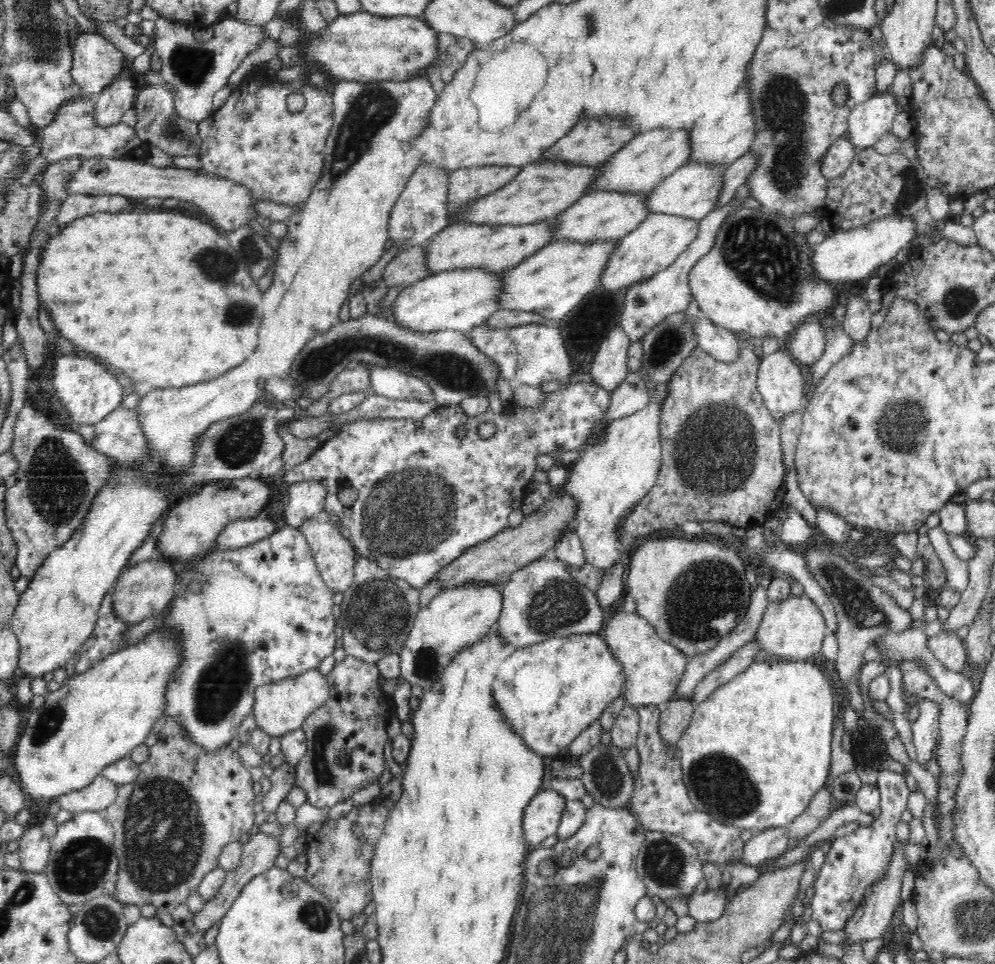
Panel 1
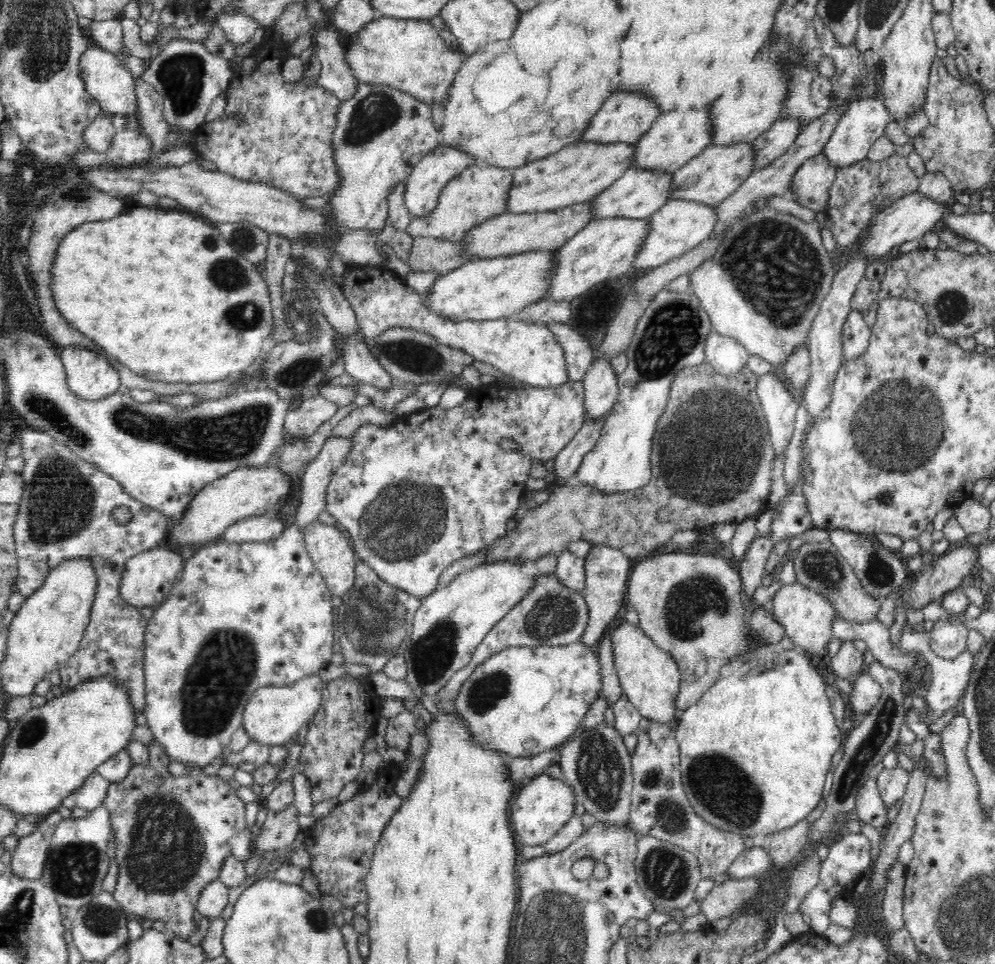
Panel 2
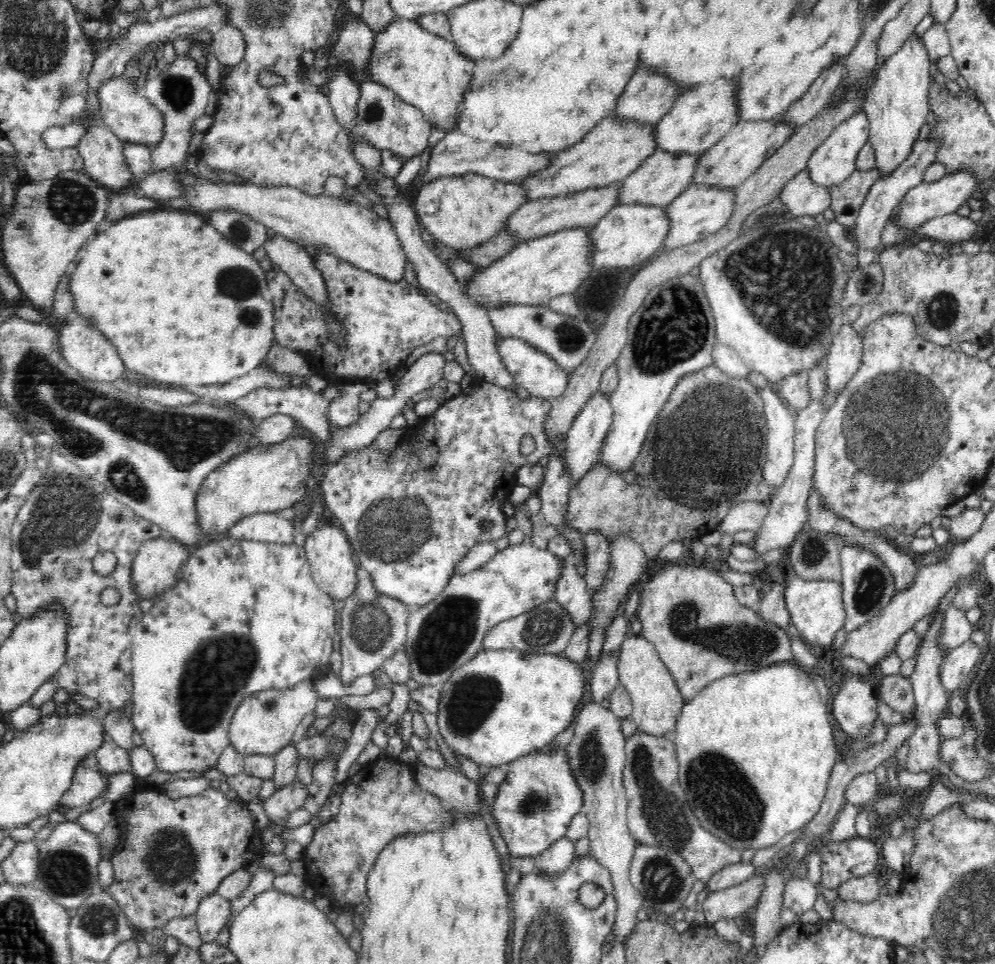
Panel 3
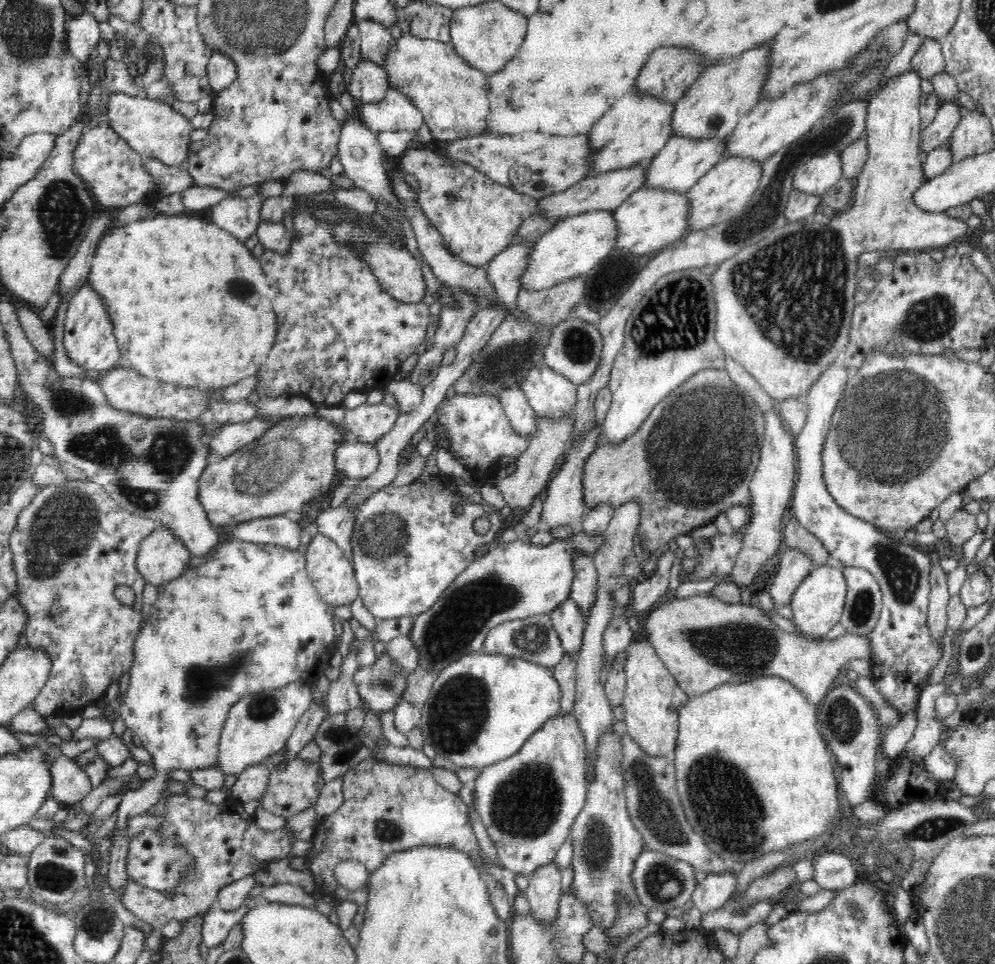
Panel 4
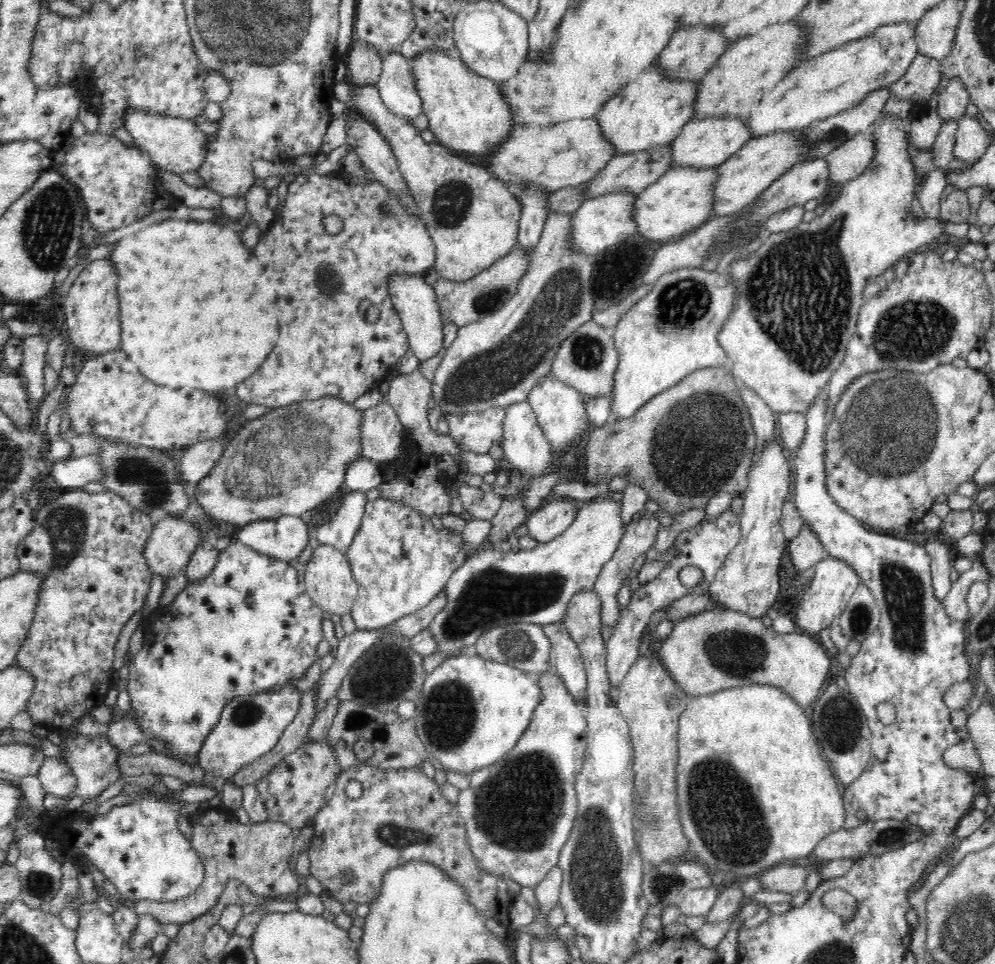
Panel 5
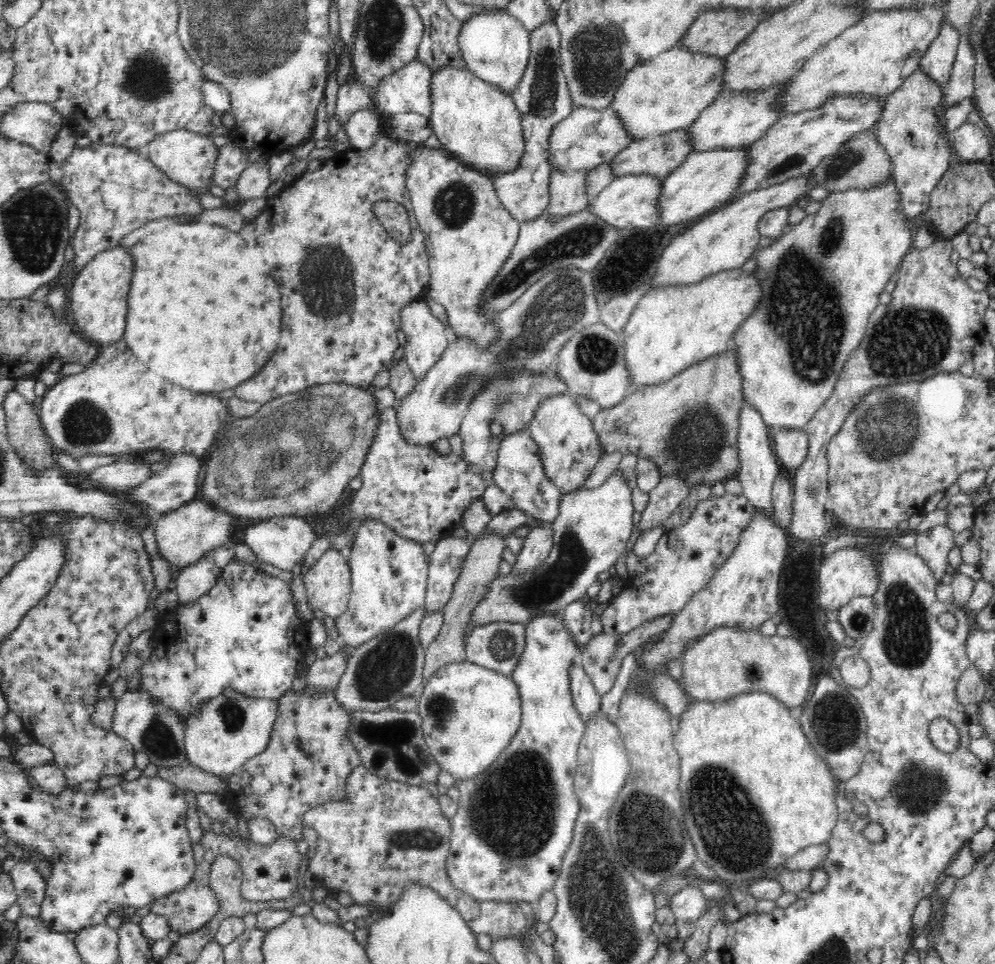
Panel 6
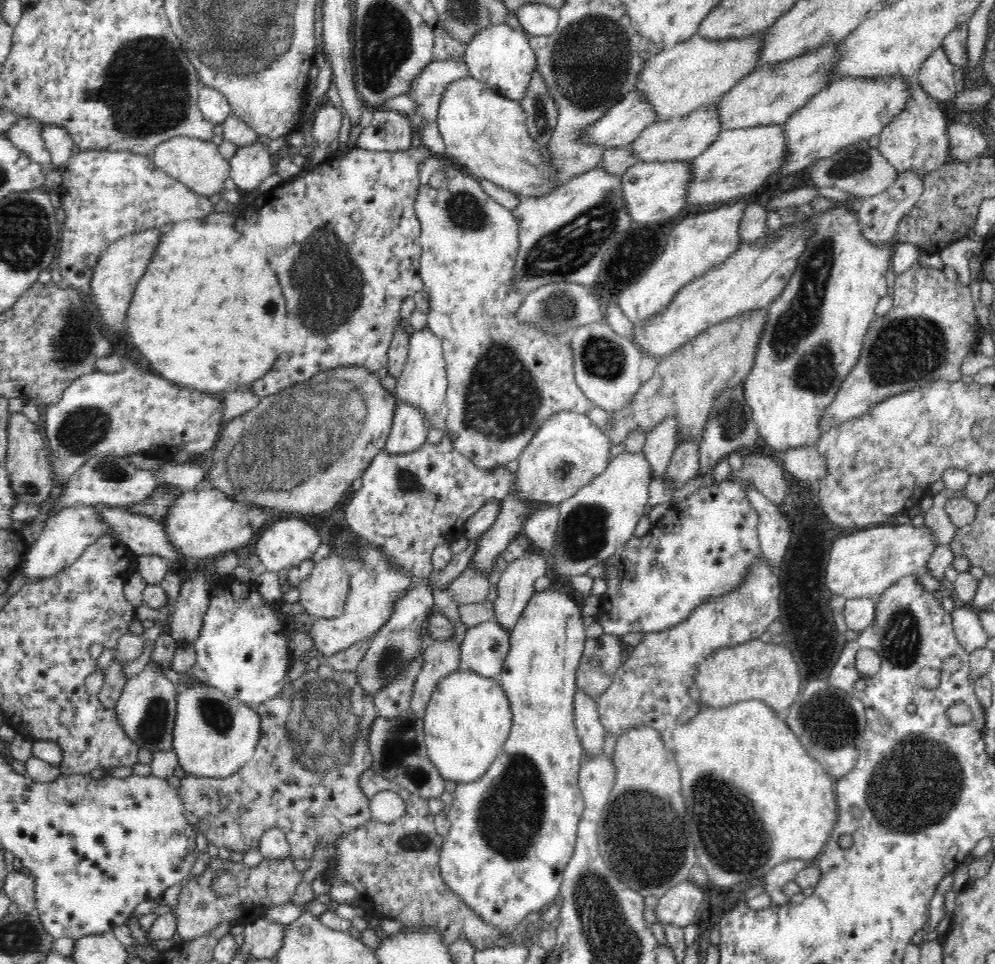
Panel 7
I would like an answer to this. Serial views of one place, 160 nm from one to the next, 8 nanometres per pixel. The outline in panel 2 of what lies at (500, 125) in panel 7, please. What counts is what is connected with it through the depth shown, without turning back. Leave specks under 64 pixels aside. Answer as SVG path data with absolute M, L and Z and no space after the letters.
M390 17L372 19L367 25L348 37L340 33L347 65L360 83L386 85L398 89L416 100L447 104L448 89L455 81L456 73L463 64L463 53L452 49L428 19L404 20Z

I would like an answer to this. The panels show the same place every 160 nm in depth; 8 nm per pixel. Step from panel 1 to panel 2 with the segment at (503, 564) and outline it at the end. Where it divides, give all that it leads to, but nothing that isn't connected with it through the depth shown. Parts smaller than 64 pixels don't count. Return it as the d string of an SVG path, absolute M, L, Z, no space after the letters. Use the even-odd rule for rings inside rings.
M708 362L690 367L679 374L675 385L670 389L664 414L656 424L650 458L652 476L646 486L618 494L607 494L607 491L598 490L587 483L575 481L559 484L544 504L527 510L514 530L506 537L494 541L485 550L484 563L518 559L526 565L535 564L541 556L560 555L568 549L570 542L576 541L588 541L593 545L610 544L610 547L620 549L629 559L642 560L652 554L644 552L642 546L636 548L636 542L642 542L644 538L656 542L656 546L664 546L680 528L696 530L698 526L712 526L720 522L738 524L754 517L764 508L769 508L771 468L775 458L768 423L764 420L765 414L755 390L757 377L748 364L734 374L720 374ZM662 514L666 514L664 520L660 520ZM618 524L628 524L620 528L620 532L628 532L630 542L618 542ZM666 524L674 524L676 530L666 528Z

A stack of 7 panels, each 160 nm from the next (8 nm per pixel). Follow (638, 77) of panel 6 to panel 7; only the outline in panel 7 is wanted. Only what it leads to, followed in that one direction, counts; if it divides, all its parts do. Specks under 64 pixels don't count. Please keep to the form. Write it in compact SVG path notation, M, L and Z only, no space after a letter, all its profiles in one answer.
M757 31L745 35L744 38L712 39L704 38L698 34L692 35L688 40L672 45L660 54L654 54L640 71L635 90L643 94L653 106L656 121L684 118L692 110L701 107L716 106L723 94L726 94L743 76L751 73L759 61L760 49L763 49L763 38L766 31Z

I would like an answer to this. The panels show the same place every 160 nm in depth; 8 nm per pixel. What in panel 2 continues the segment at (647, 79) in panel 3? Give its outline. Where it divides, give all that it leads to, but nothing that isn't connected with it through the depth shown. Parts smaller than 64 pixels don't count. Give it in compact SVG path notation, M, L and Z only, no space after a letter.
M626 90L610 94L610 98L607 98L600 110L594 114L590 126L578 142L636 144L645 133L648 133L658 115L660 113L654 101L638 91Z

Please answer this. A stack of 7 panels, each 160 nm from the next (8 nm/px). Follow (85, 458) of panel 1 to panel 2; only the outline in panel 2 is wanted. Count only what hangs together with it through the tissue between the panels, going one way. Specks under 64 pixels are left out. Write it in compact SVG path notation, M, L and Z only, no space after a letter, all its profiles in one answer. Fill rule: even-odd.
M21 425L18 436L21 446L21 456L24 458L24 467L21 475L24 479L24 490L20 502L17 503L18 512L13 524L13 537L15 538L16 560L18 565L17 591L26 600L31 594L40 588L44 579L62 561L79 560L80 557L92 561L96 569L96 592L89 624L84 637L76 651L69 660L59 669L61 685L66 688L86 684L95 681L96 678L109 678L110 682L120 685L124 692L128 693L128 700L132 703L132 709L142 711L146 701L144 700L144 651L145 651L145 628L147 620L138 609L126 603L120 594L120 585L126 563L136 554L150 550L166 542L166 532L170 531L170 521L160 511L130 497L124 491L120 482L112 479L110 475L88 464L72 449L66 448L64 443L54 437L32 427ZM118 506L125 506L133 514L130 521L125 525L118 525L114 518L114 510Z

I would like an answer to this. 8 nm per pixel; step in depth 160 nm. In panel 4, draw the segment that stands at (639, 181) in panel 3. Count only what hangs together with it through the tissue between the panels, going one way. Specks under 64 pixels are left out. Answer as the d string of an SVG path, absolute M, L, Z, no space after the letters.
M672 136L664 149L646 164L648 180L644 186L660 188L662 191L687 192L722 160L726 145L727 143L722 139L690 139L684 136Z

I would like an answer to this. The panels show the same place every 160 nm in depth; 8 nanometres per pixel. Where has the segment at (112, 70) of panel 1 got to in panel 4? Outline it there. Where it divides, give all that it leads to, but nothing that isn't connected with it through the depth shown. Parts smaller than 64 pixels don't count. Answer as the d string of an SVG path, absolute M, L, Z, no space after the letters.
M110 93L106 102L109 127L118 134L141 157L154 158L168 166L184 167L190 152L191 136L193 130L190 120L172 109L172 106L147 98L129 97L124 93Z

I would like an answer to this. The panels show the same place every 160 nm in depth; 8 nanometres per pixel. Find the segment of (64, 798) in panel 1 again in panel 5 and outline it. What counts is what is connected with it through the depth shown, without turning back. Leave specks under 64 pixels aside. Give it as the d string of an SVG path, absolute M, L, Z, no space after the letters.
M45 757L36 775L48 794L65 799L75 794L76 777L73 776L72 769L56 757Z

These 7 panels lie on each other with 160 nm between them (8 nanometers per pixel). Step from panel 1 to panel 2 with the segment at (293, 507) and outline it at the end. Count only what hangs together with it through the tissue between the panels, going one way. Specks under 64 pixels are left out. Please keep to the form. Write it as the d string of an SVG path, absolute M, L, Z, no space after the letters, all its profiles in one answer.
M328 436L322 444L320 454L316 454L312 462L303 465L297 478L300 504L293 517L294 524L300 530L306 528L307 524L318 521L318 514L326 506L326 488L332 475L351 450L351 438Z

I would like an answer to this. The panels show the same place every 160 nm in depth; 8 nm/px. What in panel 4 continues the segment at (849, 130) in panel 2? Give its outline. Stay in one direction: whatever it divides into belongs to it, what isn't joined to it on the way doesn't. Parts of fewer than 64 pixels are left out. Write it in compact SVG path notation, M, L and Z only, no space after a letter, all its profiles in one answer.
M829 150L815 155L794 172L793 190L822 197L843 177L841 152Z

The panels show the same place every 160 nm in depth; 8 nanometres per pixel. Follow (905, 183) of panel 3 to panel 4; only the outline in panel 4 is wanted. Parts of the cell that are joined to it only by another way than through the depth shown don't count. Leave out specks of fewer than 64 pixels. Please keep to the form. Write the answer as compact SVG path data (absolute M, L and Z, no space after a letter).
M958 99L945 102L939 106L934 121L928 128L921 130L920 151L922 159L940 146L949 143L953 131L962 120L962 111Z

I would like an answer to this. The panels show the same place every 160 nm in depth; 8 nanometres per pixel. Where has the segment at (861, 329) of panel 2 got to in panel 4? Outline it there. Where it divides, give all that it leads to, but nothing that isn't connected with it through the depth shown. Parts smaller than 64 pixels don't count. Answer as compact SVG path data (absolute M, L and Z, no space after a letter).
M831 364L811 386L806 394L807 418L803 429L795 436L797 454L795 487L789 514L816 538L822 541L828 556L837 558L844 566L866 569L878 583L883 596L880 619L868 636L872 650L871 662L874 686L884 700L898 714L908 714L917 708L918 693L930 676L930 670L941 660L942 646L932 640L932 630L926 626L926 610L931 593L930 570L932 557L924 555L910 544L896 544L890 536L873 524L852 516L834 500L823 479L822 449L831 425L835 408L841 402L843 392L852 372L846 365Z

